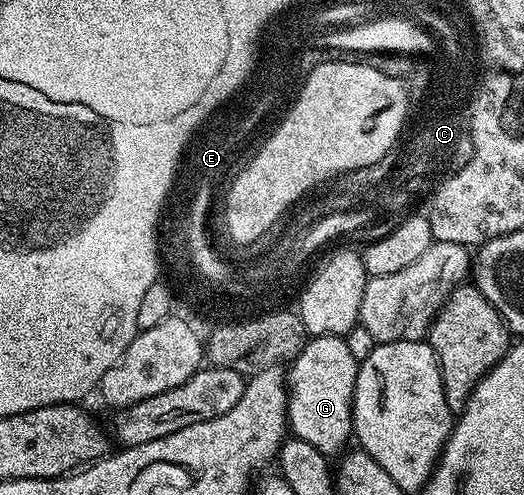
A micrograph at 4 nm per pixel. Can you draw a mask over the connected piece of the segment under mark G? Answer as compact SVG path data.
M340 334L310 338L290 366L288 426L294 436L311 443L328 459L340 456L348 448L349 439L352 440L359 367L360 362Z

